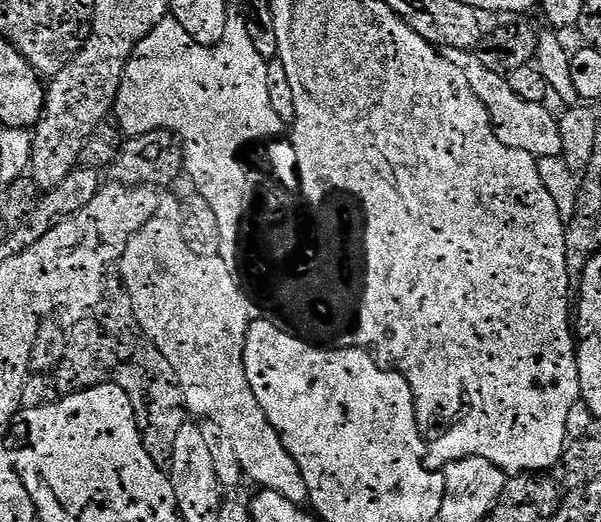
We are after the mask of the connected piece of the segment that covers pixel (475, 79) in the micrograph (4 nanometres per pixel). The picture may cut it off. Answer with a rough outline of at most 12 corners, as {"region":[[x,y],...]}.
{"region":[[471,50],[451,64],[491,116],[505,146],[557,152],[557,120],[525,102]]}

